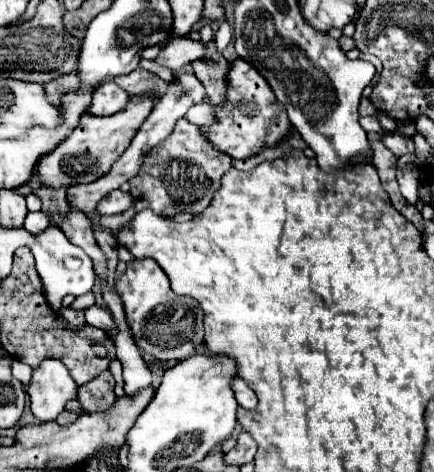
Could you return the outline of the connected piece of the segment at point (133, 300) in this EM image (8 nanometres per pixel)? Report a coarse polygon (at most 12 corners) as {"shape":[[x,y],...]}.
{"shape":[[152,259],[116,281],[134,343],[160,359],[204,347],[198,301]]}

